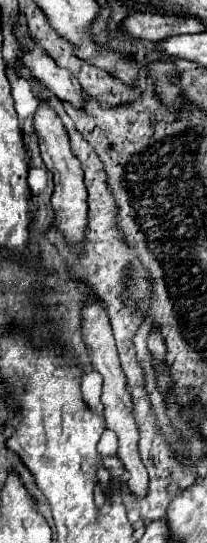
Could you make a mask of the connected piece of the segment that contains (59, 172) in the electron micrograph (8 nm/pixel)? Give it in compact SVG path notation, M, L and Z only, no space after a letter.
M39 105L37 111L33 113L33 127L39 137L39 149L45 167L53 173L53 183L55 191L51 197L51 205L55 209L55 221L59 231L65 235L69 243L81 245L85 237L85 227L87 227L87 189L83 183L83 169L79 165L79 159L71 153L69 149L69 135L57 117L57 113L49 105Z

